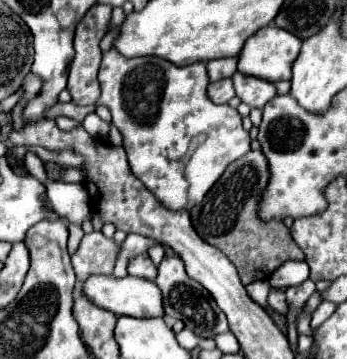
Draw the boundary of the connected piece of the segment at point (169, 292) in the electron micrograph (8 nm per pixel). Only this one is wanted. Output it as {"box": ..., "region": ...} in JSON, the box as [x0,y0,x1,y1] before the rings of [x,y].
{"box":[155,256,229,338],"region":[[[179,256],[163,258],[163,262],[159,264],[159,274],[155,278],[155,284],[163,292],[165,316],[167,318],[183,320],[185,328],[189,328],[191,332],[195,332],[197,338],[215,338],[215,336],[219,336],[223,332],[229,332],[225,314],[219,310],[219,306],[215,304],[213,296],[199,282],[195,282],[195,280],[191,280],[187,276],[185,266],[183,266],[183,260]]]}

